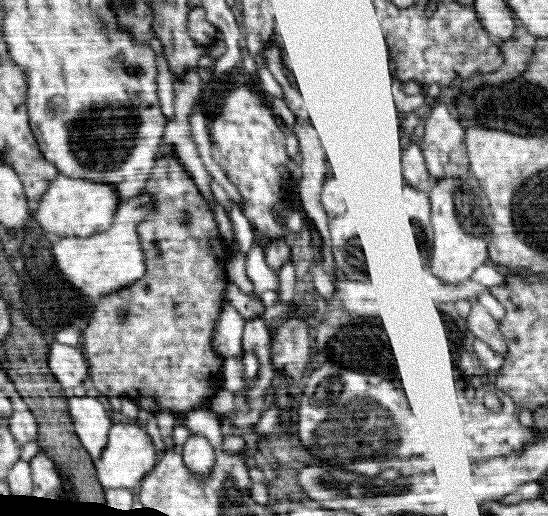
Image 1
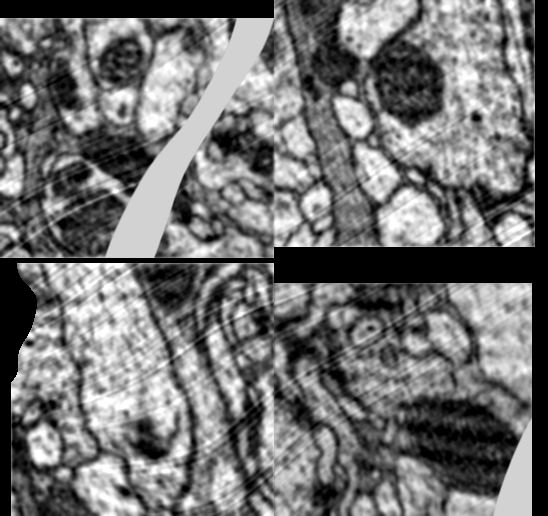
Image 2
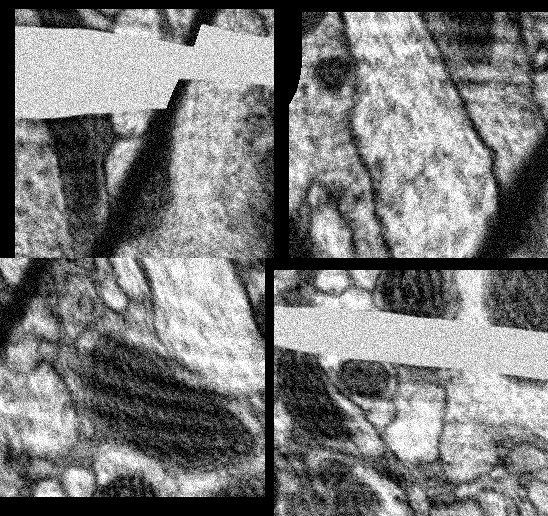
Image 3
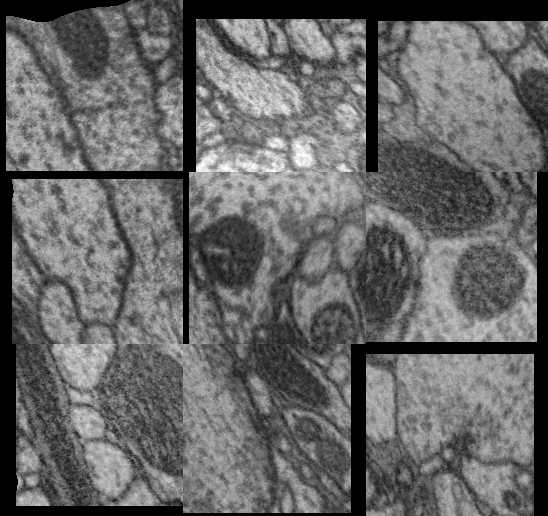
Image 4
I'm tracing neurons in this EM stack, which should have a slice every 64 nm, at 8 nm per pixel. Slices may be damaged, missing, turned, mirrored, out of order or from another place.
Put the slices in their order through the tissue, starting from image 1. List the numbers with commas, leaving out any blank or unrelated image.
1, 2, 3, 4

